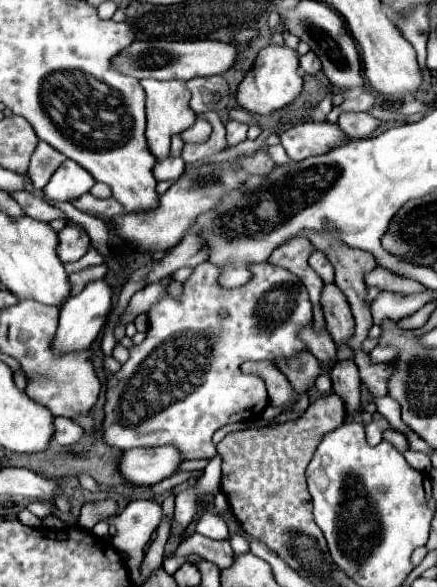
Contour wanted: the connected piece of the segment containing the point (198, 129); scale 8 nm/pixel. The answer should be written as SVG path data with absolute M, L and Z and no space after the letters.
M196 117L196 123L182 133L182 139L186 143L202 143L208 139L210 131L212 131L212 125L204 117Z

